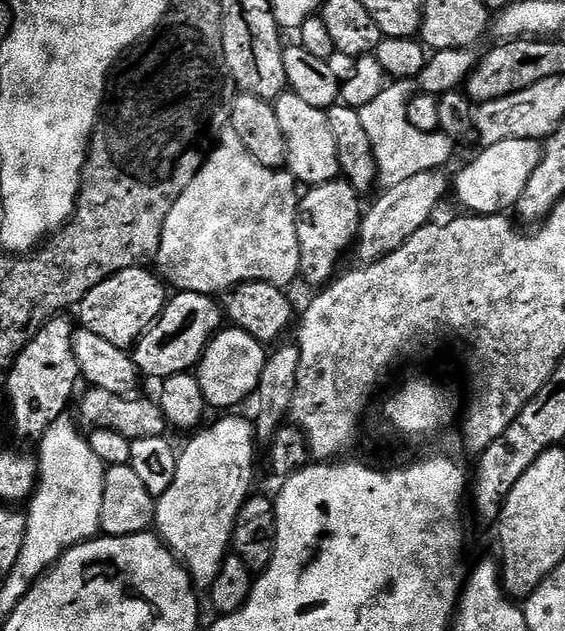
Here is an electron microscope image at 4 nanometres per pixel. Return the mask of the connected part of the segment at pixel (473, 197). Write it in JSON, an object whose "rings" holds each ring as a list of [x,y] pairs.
{"rings":[[[500,140],[500,144],[479,149],[479,154],[453,179],[452,190],[474,214],[500,214],[517,207],[528,176],[536,172],[544,146],[539,140]]]}

